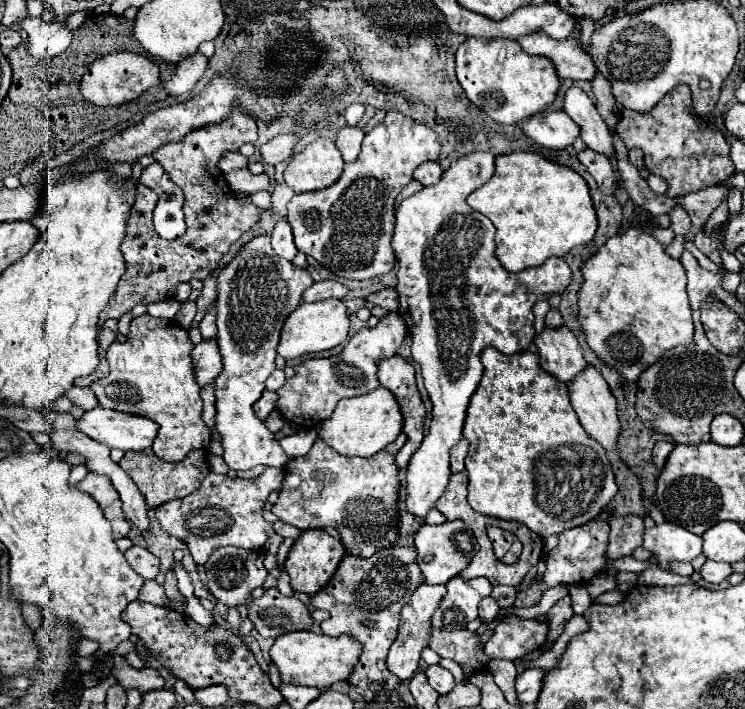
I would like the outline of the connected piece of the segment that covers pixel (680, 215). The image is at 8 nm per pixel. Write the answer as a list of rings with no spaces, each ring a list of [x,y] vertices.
[[[677,206],[675,210],[669,210],[667,212],[669,218],[671,218],[671,230],[677,234],[677,236],[685,236],[689,232],[689,214],[687,210],[683,210],[681,206]]]

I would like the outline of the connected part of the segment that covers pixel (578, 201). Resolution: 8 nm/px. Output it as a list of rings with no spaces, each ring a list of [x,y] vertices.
[[[511,152],[497,156],[495,174],[487,184],[467,196],[467,204],[483,216],[491,218],[491,222],[495,224],[495,258],[509,272],[521,272],[525,268],[541,266],[551,256],[565,256],[571,248],[591,242],[597,230],[597,216],[583,178],[571,168],[549,162],[535,152]]]

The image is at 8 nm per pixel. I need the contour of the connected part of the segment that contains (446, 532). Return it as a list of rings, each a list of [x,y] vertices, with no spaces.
[[[463,520],[445,522],[441,526],[423,524],[415,534],[415,546],[417,546],[417,564],[427,584],[447,584],[471,562],[479,548],[477,540],[473,538],[473,530]]]

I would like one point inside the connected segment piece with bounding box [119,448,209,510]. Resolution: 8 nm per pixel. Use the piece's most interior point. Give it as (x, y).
(158, 481)

